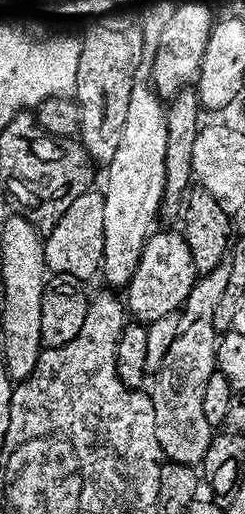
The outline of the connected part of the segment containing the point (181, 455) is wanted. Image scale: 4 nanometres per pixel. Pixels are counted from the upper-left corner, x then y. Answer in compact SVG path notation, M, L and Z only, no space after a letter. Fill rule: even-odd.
M228 262L219 264L217 268L197 279L196 285L183 302L183 307L188 308L188 316L186 312L182 320L183 327L174 342L170 342L166 358L162 358L160 367L155 369L152 388L150 384L158 442L163 448L165 459L171 463L201 465L209 446L212 445L214 425L206 422L206 413L202 410L202 394L206 394L206 382L210 382L210 374L218 370L218 331L216 332L212 323L216 320L216 307L228 296L229 282Z

